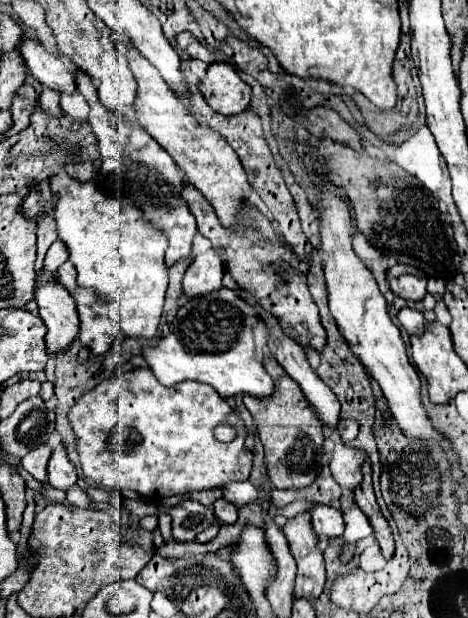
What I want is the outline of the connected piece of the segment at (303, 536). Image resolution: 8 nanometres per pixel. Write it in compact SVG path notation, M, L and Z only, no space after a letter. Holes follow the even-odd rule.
M309 512L299 514L281 528L287 538L289 550L297 560L297 578L295 578L295 598L315 600L321 596L325 586L325 562L323 552L317 546L317 534L311 526ZM297 582L301 582L297 588Z

